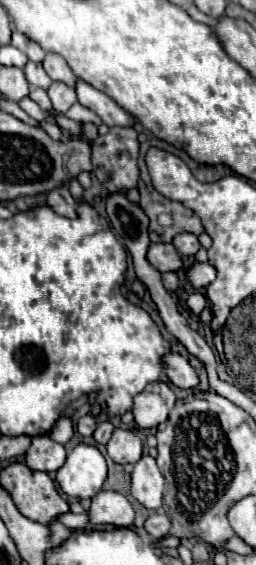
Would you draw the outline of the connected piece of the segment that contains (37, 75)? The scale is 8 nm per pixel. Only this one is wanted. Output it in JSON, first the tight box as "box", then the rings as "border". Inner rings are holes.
{"box":[24,68,52,88],"border":[[[24,68],[24,72],[26,72],[26,78],[28,78],[28,82],[30,82],[30,86],[34,86],[34,88],[48,88],[50,84],[52,84],[52,80],[50,78],[46,78],[46,72],[44,72],[44,68]]]}

